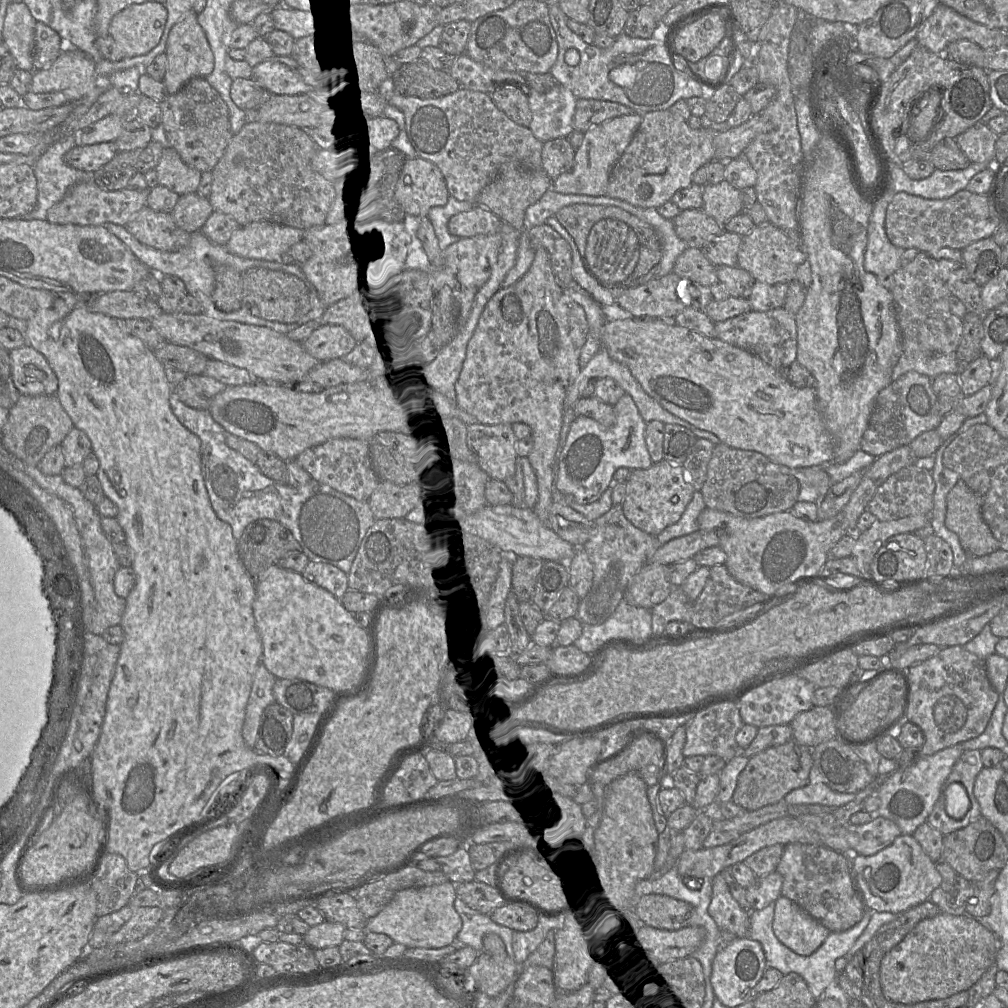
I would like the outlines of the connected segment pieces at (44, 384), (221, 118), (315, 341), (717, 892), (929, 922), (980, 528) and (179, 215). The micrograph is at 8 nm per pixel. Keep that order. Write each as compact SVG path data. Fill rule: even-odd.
M31 346L9 351L12 377L21 395L56 395L58 379L46 358Z
M196 77L159 104L167 145L172 147L188 166L201 173L212 172L233 136L229 109L220 94L205 78Z
M321 324L302 344L308 354L323 363L345 357L358 341L343 326Z
M725 871L712 879L712 898L708 913L718 928L734 937L748 936L749 914L732 897L725 879Z
M942 913L919 922L882 959L880 984L883 995L890 1001L901 1004L944 999L958 992L969 990L994 964L1000 949L1000 940L995 933L985 928L975 917L965 914Z
M961 478L947 494L945 525L958 536L967 558L984 556L1000 548L982 517L979 496Z
M195 192L179 196L171 215L179 228L191 234L200 231L212 212L209 199Z

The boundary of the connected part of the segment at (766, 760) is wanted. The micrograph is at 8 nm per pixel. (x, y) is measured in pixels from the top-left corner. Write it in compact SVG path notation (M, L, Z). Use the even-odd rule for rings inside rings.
M794 740L768 748L748 759L738 777L731 801L746 811L780 802L792 790L807 785L813 765L812 749Z

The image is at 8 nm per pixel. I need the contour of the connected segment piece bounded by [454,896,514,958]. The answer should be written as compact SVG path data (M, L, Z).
M458 896L454 901L454 907L462 919L462 928L456 936L458 944L470 946L478 952L484 952L484 935L494 933L501 937L509 958L514 958L512 950L512 935L514 930L501 926L495 923L489 915L470 908Z

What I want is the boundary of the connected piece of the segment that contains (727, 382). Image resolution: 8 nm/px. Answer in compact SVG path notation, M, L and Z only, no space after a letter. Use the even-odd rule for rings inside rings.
M633 318L607 321L602 329L601 344L609 356L629 368L643 390L655 399L664 409L693 426L716 435L721 443L729 447L760 452L772 462L788 468L806 468L813 465L826 465L833 460L833 446L829 432L824 426L817 407L814 387L797 388L788 379L783 378L774 367L758 356L724 342L718 338L708 338L688 328L676 325L672 320L655 318Z

